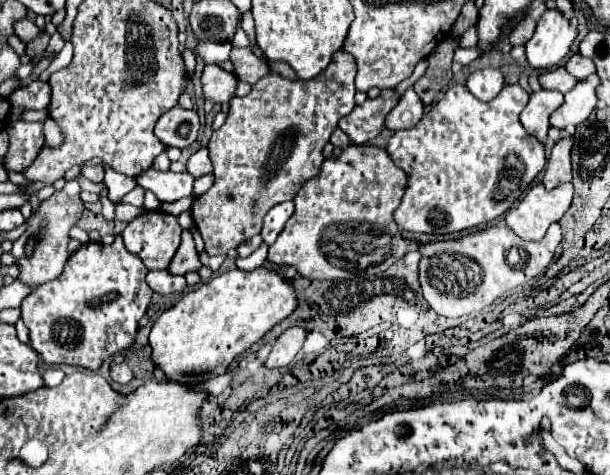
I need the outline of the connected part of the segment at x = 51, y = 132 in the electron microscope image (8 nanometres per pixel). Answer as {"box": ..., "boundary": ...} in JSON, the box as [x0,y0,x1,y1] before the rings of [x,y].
{"box":[43,118,63,146],"boundary":[[[45,118],[43,126],[45,126],[45,144],[47,146],[59,146],[63,140],[61,140],[61,132],[59,132],[57,124],[51,118]]]}

